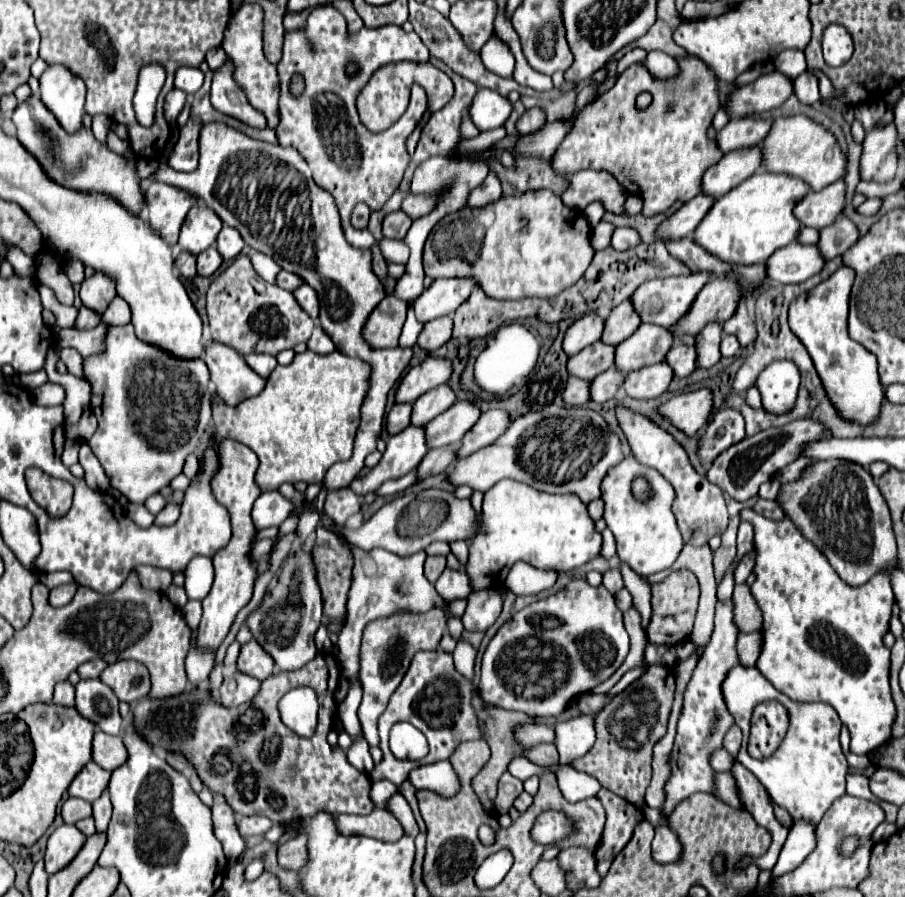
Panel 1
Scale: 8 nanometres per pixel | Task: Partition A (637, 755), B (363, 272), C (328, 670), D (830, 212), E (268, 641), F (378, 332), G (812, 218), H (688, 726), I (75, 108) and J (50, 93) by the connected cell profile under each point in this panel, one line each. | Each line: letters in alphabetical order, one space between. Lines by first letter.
A
B
C
D G
E
F
H
I J

